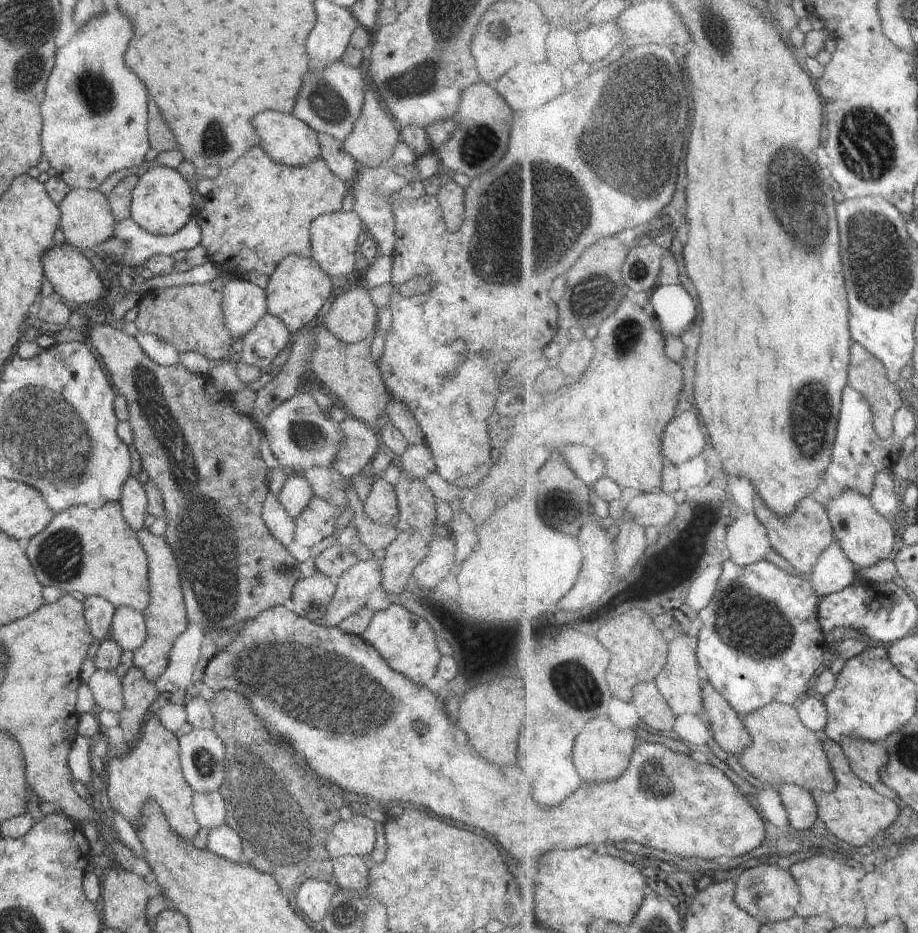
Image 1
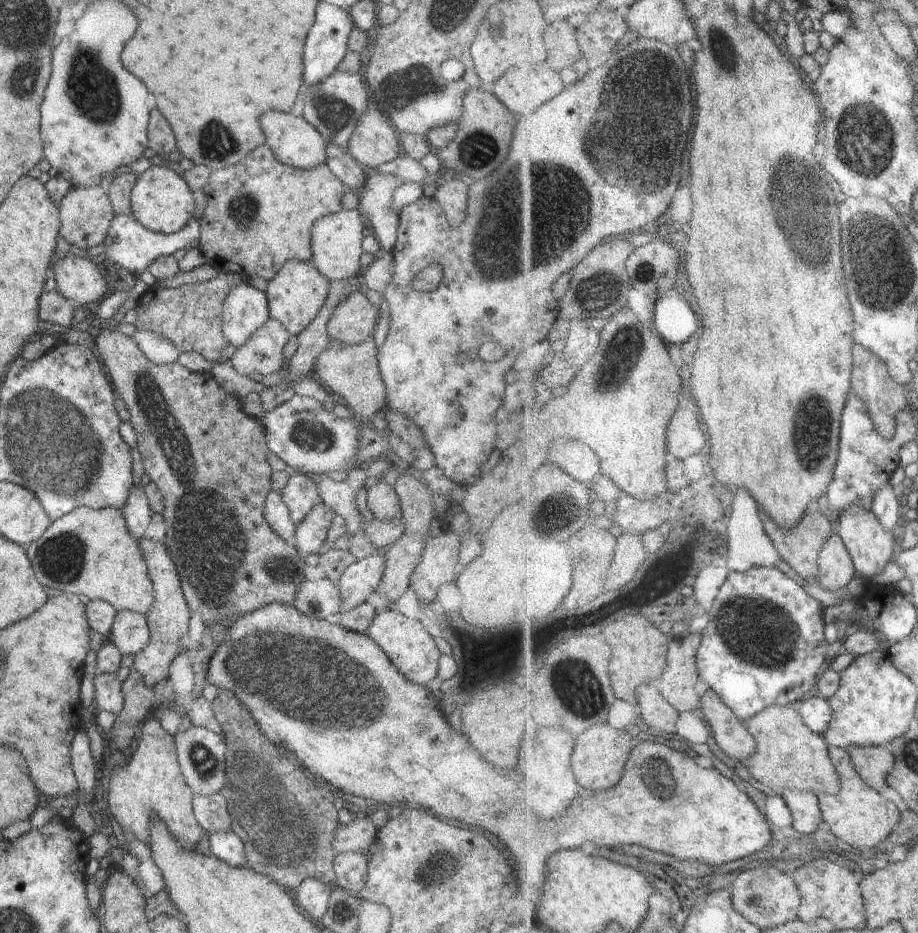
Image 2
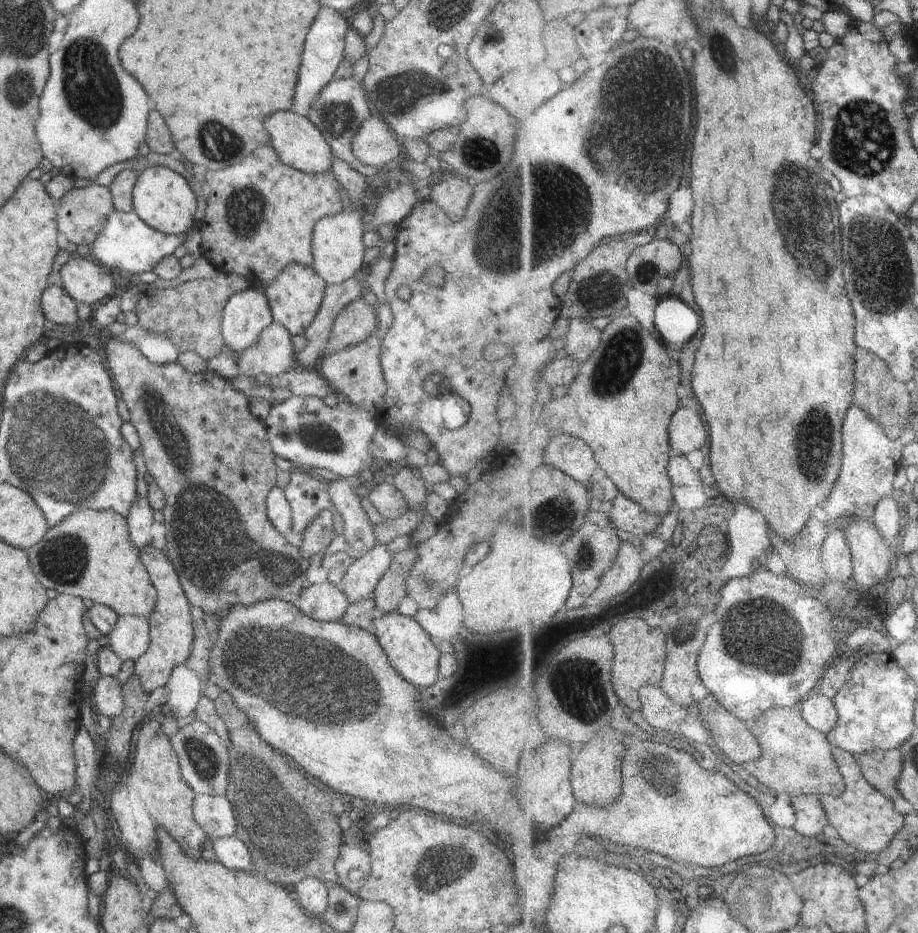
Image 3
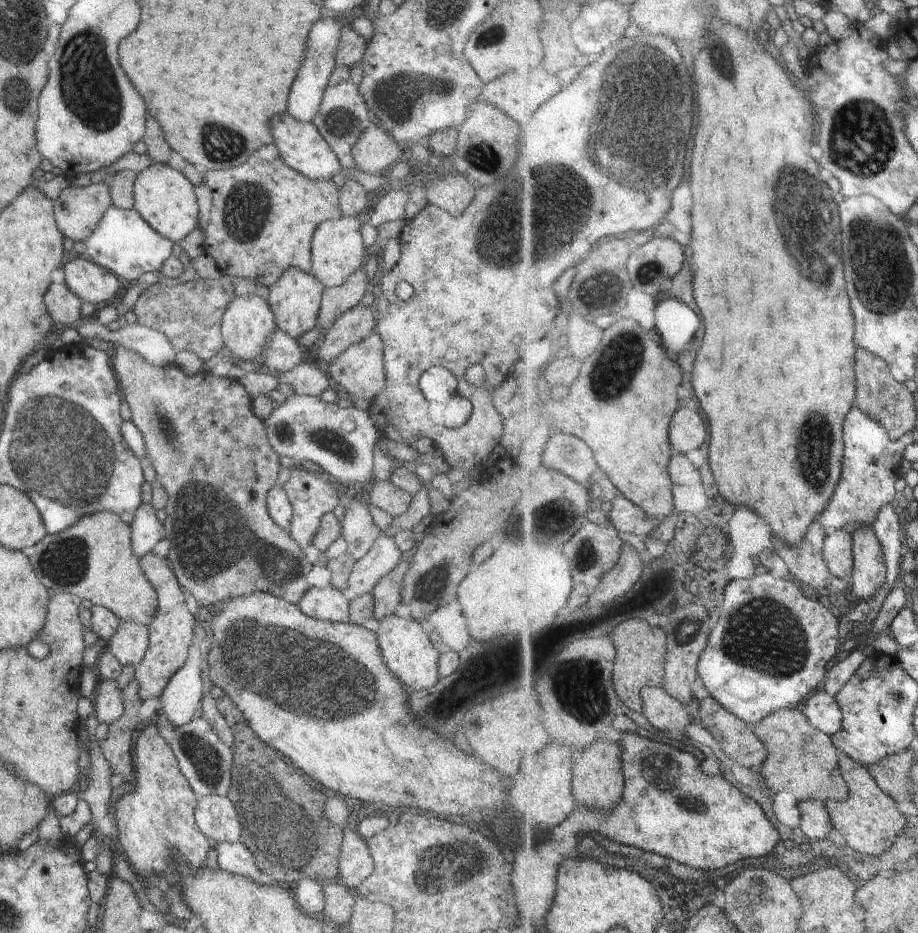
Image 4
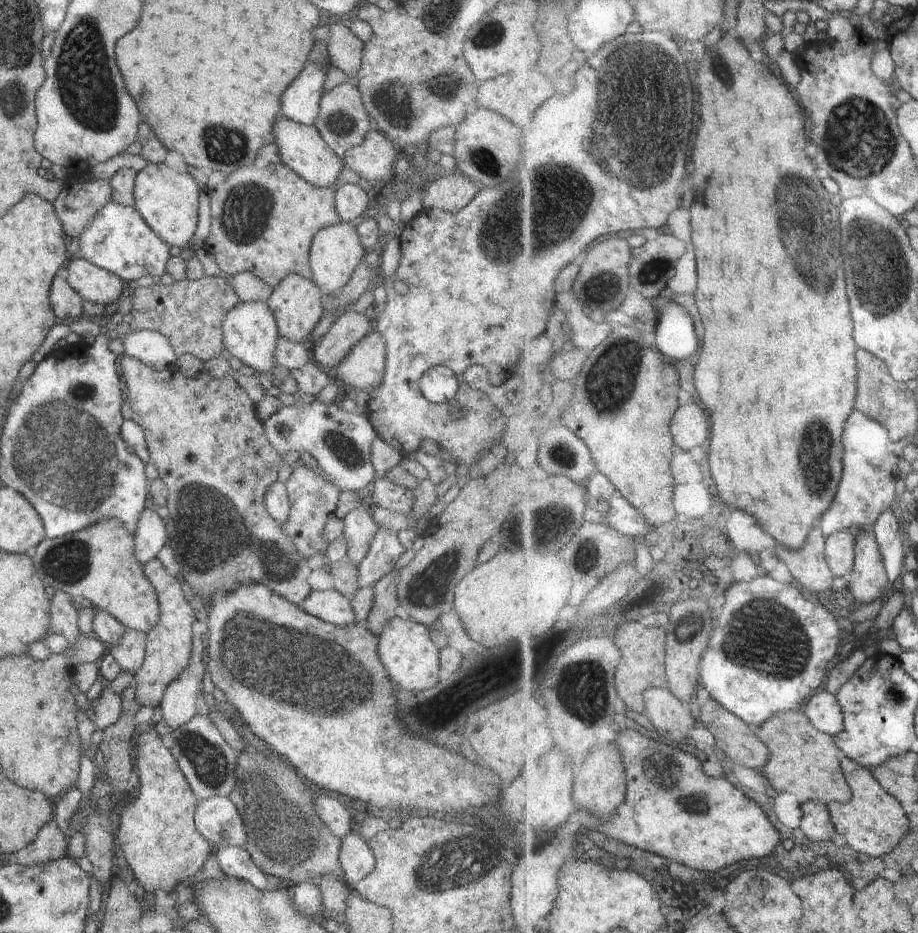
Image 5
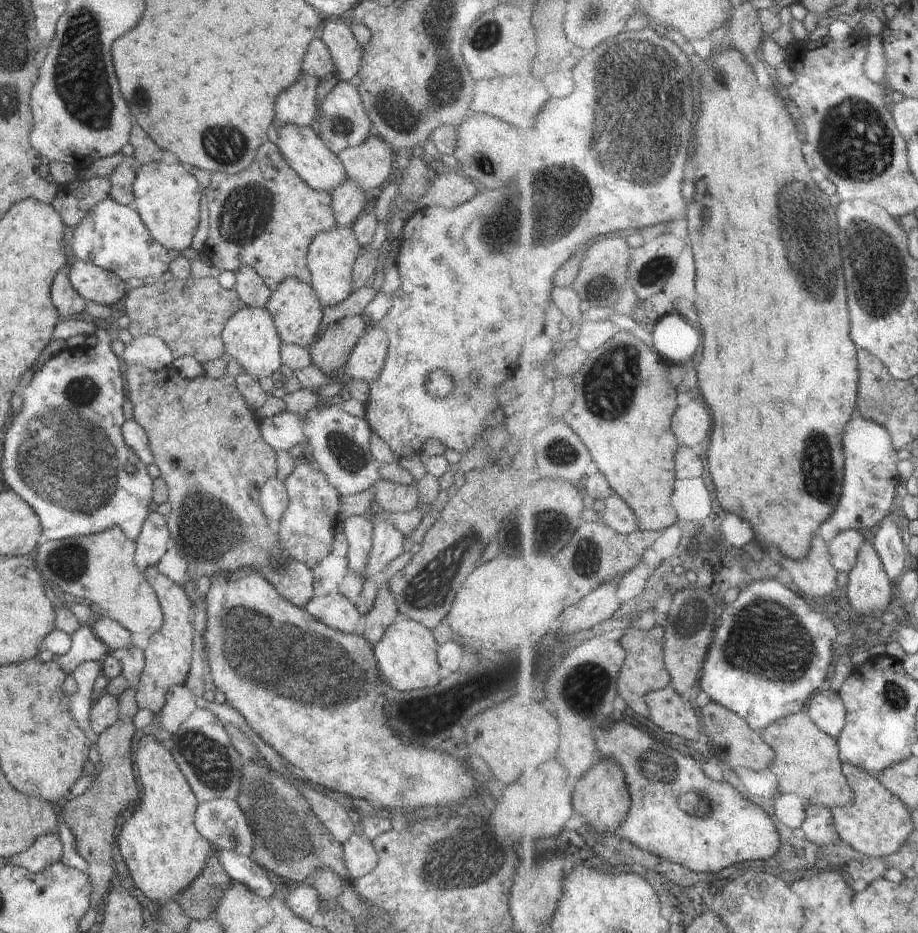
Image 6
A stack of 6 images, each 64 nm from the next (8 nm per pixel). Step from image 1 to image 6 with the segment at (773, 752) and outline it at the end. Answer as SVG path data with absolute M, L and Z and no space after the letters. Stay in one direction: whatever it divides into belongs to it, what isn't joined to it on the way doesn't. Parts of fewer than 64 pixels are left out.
M806 712L800 714L790 714L788 718L776 720L776 724L770 725L770 728L761 732L764 740L778 752L776 766L772 770L782 778L782 792L796 792L802 798L806 798L808 804L814 804L814 788L816 788L816 768L826 776L834 776L834 786L836 786L836 796L834 796L834 806L828 806L833 809L836 806L854 806L856 796L854 789L850 786L847 774L844 774L842 766L843 757L840 758L841 748L839 739L822 732L818 724L810 718Z

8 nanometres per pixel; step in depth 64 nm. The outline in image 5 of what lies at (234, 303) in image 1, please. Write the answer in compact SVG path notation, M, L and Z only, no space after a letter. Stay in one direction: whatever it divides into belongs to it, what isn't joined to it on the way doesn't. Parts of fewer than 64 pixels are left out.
M240 303L228 312L223 323L223 346L231 355L244 364L244 369L254 372L260 378L278 367L275 362L275 349L279 338L277 325L265 303Z

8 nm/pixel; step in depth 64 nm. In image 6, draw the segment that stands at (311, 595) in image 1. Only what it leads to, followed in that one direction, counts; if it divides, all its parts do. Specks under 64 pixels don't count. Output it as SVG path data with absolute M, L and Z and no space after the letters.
M340 593L314 596L304 610L326 626L346 634L359 634L363 627L364 617Z

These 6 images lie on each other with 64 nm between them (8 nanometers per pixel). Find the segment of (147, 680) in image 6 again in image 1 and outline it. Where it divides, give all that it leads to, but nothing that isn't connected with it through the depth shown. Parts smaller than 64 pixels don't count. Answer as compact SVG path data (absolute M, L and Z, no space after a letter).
M145 527L138 530L137 539L146 553L150 602L143 612L147 628L146 640L138 650L133 651L133 662L144 672L150 682L155 682L164 674L168 666L168 658L174 641L187 629L187 605L182 598L183 592L180 578L178 578L179 570L173 550L165 541L164 536L156 536L148 532Z

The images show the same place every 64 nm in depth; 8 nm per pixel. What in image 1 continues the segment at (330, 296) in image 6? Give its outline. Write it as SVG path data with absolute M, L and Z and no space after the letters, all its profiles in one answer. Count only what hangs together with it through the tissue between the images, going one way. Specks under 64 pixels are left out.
M338 211L318 216L310 226L310 242L312 258L318 262L320 270L324 270L328 276L354 279L357 275L354 266L356 264L356 249L358 242L362 242L365 234L362 219L354 211Z

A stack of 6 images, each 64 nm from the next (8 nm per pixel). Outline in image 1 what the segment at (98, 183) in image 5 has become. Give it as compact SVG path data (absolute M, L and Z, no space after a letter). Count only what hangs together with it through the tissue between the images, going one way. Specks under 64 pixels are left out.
M71 189L59 204L60 228L65 234L66 243L76 249L89 250L96 248L110 239L114 234L114 217L112 216L109 200L98 189Z

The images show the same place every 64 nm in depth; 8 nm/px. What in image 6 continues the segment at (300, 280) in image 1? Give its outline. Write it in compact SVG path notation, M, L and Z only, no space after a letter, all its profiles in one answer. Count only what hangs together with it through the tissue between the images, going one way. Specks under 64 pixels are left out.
M296 278L284 280L271 292L265 310L271 315L281 343L308 348L319 335L323 306L310 285L299 282Z

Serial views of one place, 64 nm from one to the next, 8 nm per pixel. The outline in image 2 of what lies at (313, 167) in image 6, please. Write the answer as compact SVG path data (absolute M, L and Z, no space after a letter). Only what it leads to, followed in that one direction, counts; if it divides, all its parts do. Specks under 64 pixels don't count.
M270 111L262 114L258 122L264 134L265 145L272 150L278 162L300 170L325 164L327 140L304 118L297 117L293 113Z

